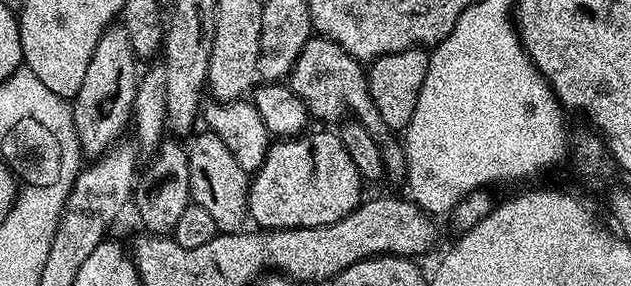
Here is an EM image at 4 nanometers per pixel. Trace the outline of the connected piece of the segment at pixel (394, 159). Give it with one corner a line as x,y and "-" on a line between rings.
310,37
296,58
296,64
290,70
287,80
314,119
337,122
348,115
348,109
352,113
350,115
371,133
371,138
379,148
379,156
385,165
385,174
399,180
406,177
405,147
399,141
398,135
383,120
383,116
380,116
375,102
371,100
368,77
362,63
345,49
339,48
329,38

